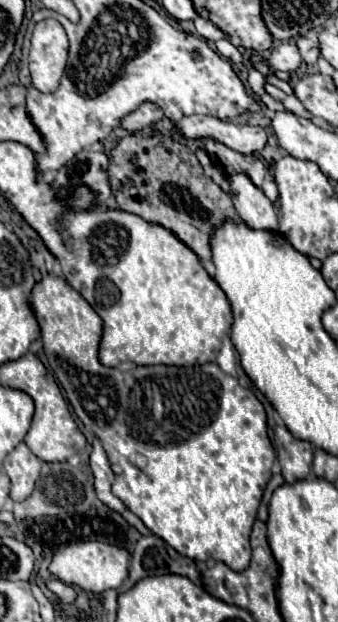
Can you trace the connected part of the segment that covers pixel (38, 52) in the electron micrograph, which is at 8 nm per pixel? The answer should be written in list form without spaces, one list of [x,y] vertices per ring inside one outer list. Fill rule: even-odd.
[[[57,20],[37,22],[31,36],[29,70],[32,81],[42,81],[42,89],[54,92],[59,84],[69,54],[69,40]]]

